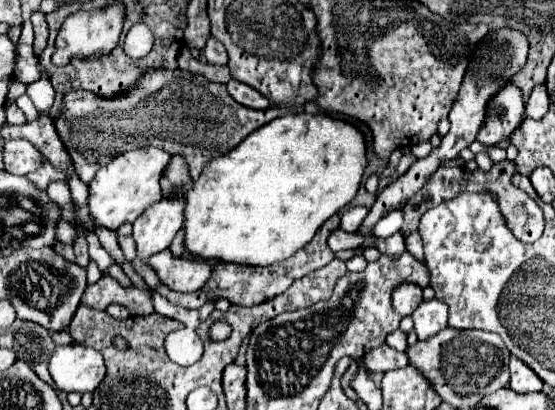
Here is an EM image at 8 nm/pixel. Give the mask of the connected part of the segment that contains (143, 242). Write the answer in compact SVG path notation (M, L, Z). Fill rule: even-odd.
M162 198L144 210L142 216L134 220L134 242L136 242L136 258L148 264L148 260L170 246L176 232L184 222L184 202L182 198Z

